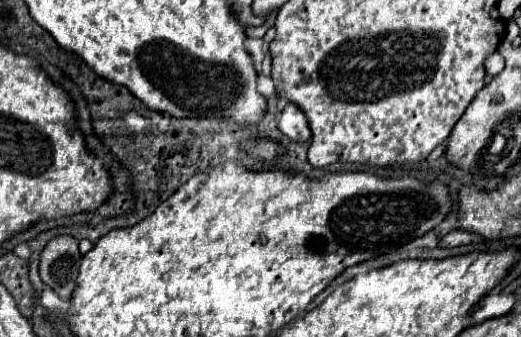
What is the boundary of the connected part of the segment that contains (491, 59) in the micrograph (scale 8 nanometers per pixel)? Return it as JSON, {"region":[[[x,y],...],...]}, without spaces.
{"region":[[[494,51],[492,55],[488,55],[486,57],[486,61],[484,61],[484,69],[486,69],[486,75],[498,75],[502,69],[504,69],[504,59],[502,59],[502,55],[498,53],[498,51]]]}

